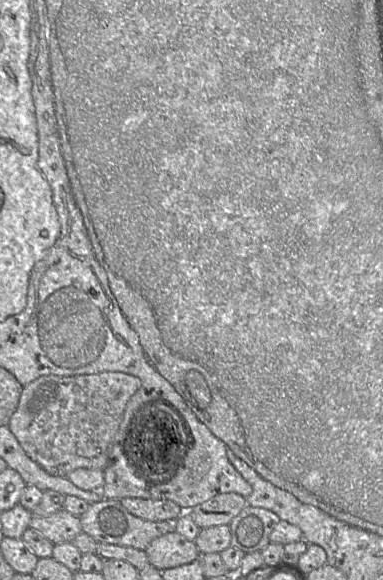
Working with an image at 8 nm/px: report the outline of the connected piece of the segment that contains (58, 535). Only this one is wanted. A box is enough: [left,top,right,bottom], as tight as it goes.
[30,509,82,544]

